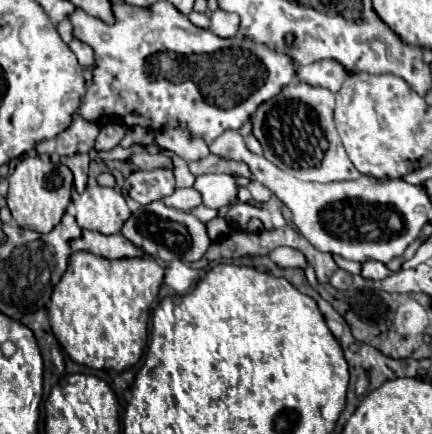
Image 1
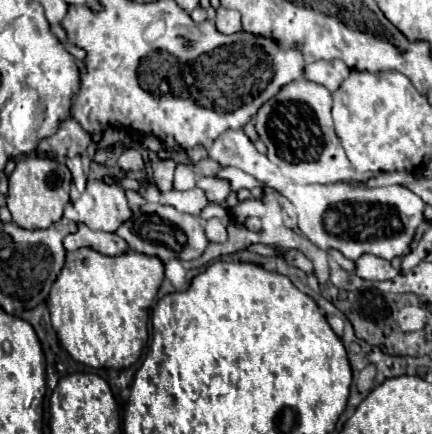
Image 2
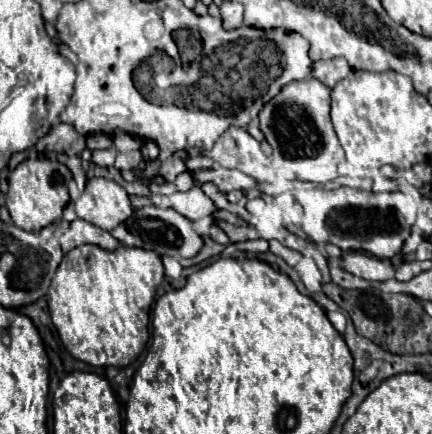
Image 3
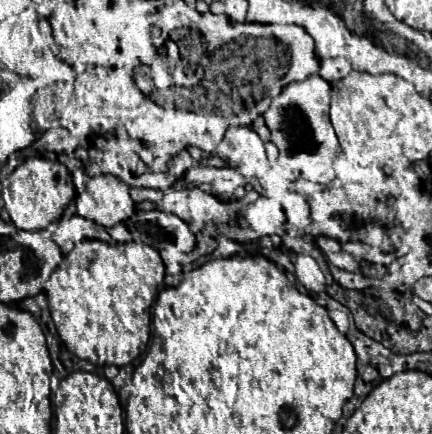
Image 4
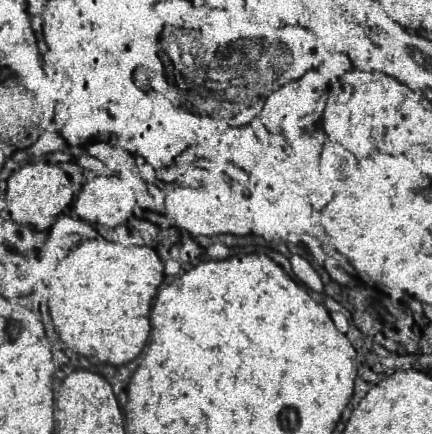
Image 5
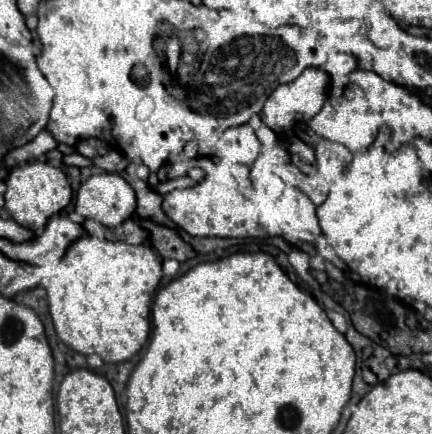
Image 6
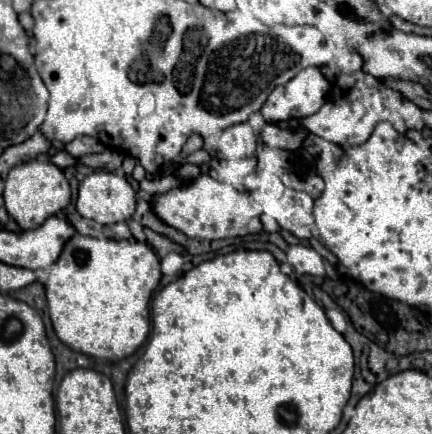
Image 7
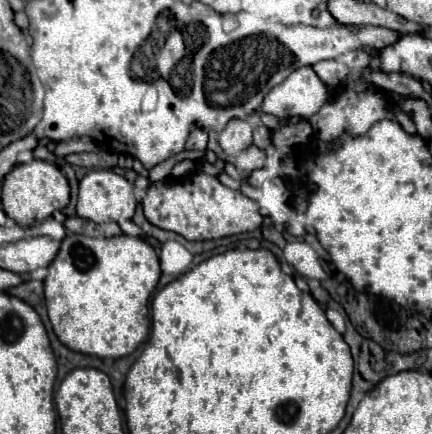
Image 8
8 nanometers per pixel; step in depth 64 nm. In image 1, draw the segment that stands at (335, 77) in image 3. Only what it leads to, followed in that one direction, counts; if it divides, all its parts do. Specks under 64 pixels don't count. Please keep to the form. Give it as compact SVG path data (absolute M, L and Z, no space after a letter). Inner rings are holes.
M318 60L314 64L298 68L298 80L312 86L328 88L330 92L338 92L346 78L348 78L346 68L336 60Z

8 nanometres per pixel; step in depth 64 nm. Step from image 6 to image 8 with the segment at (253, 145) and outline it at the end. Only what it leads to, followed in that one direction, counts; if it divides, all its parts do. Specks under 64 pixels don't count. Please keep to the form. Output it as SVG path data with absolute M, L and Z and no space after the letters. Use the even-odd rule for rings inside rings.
M232 118L220 132L218 142L228 156L236 156L238 152L242 152L252 144L252 126L246 120Z

